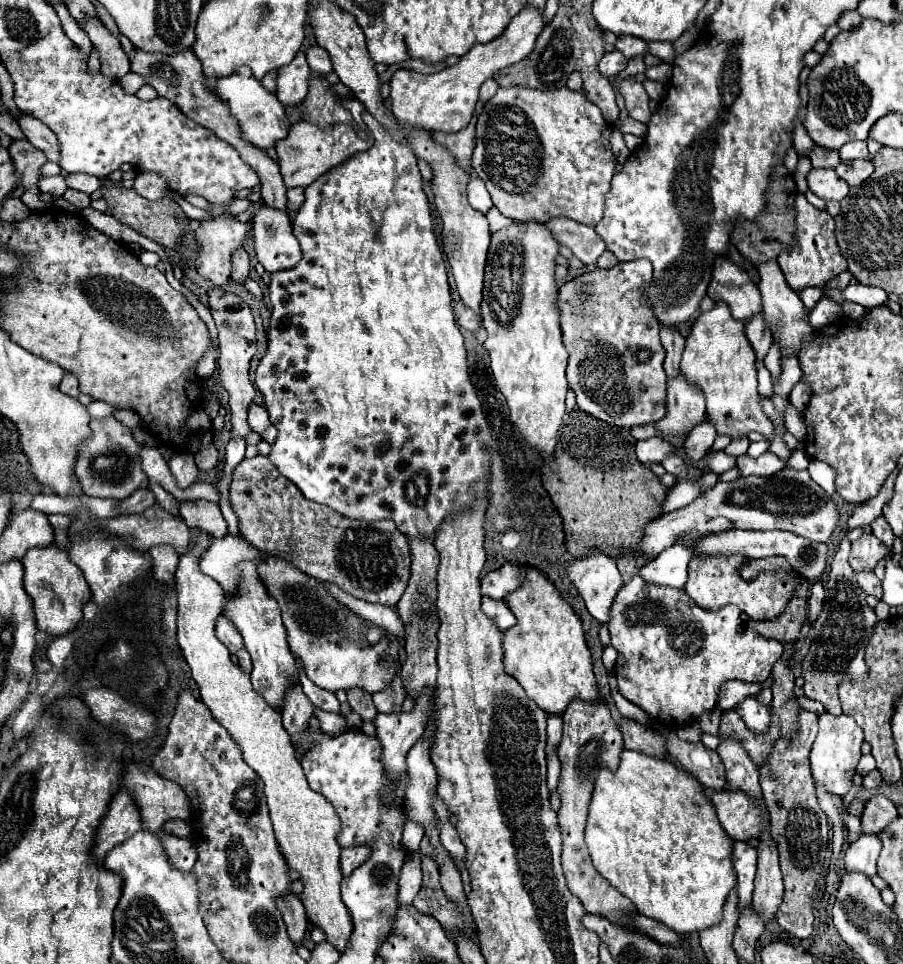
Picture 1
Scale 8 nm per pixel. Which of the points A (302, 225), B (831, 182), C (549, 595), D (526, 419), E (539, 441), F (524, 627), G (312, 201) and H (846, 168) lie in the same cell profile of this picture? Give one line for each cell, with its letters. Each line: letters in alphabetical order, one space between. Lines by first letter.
A G
B
C F
D E
H

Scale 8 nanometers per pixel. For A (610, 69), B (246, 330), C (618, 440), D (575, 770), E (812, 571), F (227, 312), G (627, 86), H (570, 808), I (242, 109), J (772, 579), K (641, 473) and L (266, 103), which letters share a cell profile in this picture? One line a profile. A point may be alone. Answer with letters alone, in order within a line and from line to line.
A
B F
C K
D H
E
G
I L
J

